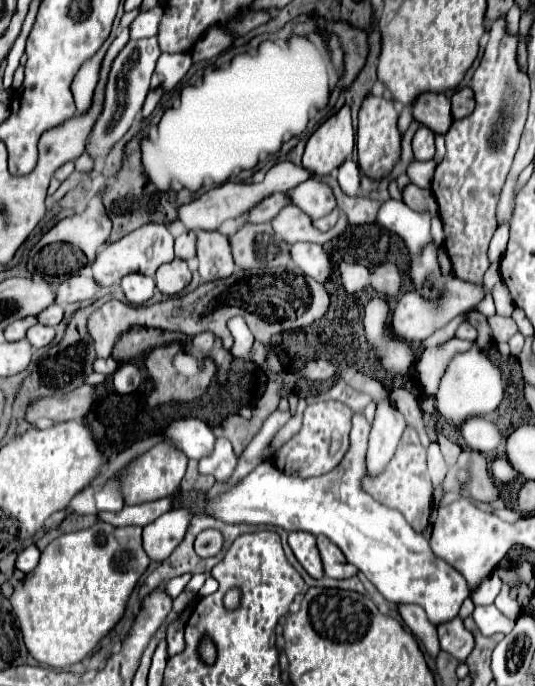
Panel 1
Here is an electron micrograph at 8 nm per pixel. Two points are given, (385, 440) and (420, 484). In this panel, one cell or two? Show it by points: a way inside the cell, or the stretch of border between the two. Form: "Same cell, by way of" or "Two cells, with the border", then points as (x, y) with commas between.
Two cells, with the border (367, 475), (370, 478), (377, 478), (380, 474), (383, 474), (383, 471), (386, 471), (388, 464), (393, 460), (407, 425)

